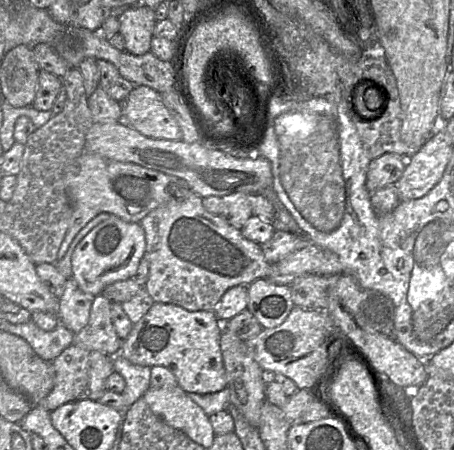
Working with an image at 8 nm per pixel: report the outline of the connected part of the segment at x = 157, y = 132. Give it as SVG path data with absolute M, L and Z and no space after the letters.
M135 86L122 102L122 121L149 138L169 141L182 140L182 131L165 107L161 93L147 86Z

